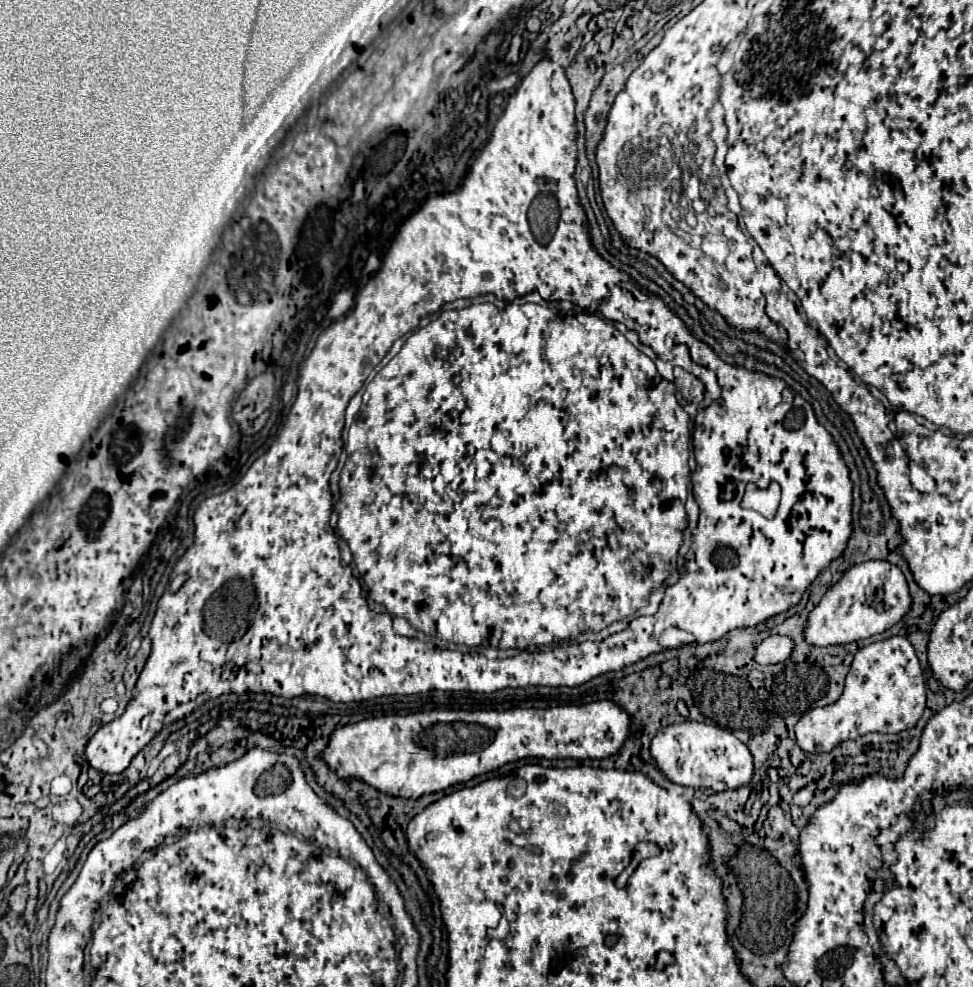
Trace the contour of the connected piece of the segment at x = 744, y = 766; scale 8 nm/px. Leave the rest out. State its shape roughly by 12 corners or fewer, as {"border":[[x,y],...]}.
{"border":[[660,728],[656,768],[678,786],[736,790],[754,774],[730,730]]}

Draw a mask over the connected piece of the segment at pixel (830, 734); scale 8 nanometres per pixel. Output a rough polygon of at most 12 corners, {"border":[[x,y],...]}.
{"border":[[904,636],[854,654],[844,694],[796,724],[804,752],[912,728],[924,676]]}

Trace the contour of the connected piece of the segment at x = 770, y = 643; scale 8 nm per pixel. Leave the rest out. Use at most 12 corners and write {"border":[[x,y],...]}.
{"border":[[768,636],[754,646],[754,662],[778,664],[792,652],[786,636]]}

